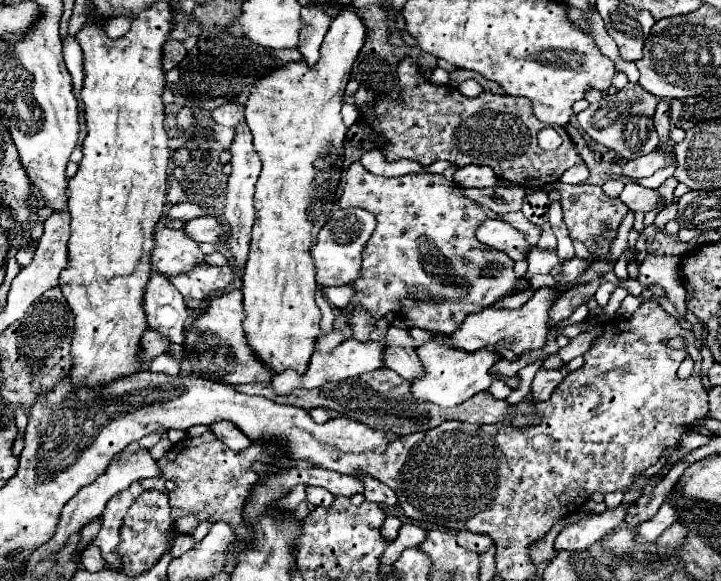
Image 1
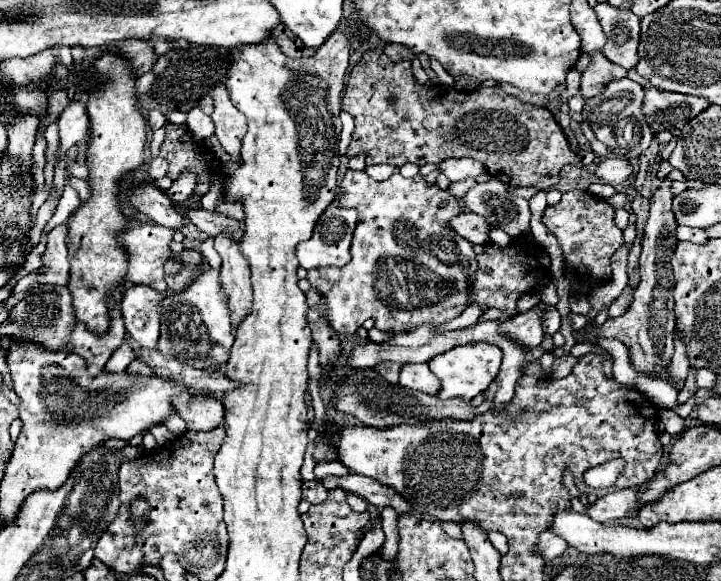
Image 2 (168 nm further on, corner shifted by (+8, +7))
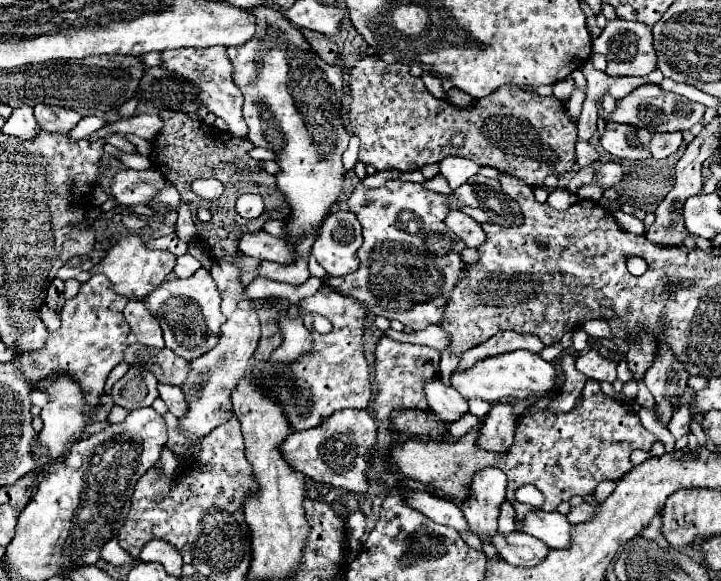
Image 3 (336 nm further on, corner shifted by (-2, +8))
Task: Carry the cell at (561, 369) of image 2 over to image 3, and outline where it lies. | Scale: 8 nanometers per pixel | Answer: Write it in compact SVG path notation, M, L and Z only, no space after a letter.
M588 350L588 354L582 354L576 358L576 368L588 378L594 378L600 382L614 382L618 362L604 358L598 350Z

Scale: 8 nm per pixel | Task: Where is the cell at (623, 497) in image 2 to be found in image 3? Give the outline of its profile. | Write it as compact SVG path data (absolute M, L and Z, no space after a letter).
M582 502L580 506L574 506L574 508L568 512L568 520L570 520L572 524L580 524L580 522L592 520L592 518L596 516L596 510L598 510L598 506L596 506L596 504Z

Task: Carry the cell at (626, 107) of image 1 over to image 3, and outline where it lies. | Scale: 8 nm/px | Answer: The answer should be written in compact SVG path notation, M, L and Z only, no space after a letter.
M608 122L606 124L606 132L600 138L600 144L606 152L610 152L612 156L624 160L644 160L650 158L650 136L652 132L648 132L646 128L634 128L630 124L614 124Z

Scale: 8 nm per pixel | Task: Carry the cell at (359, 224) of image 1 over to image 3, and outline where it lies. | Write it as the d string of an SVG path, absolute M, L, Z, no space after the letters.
M352 212L330 214L318 232L312 254L330 276L344 276L358 268L356 250L362 244L362 228Z

